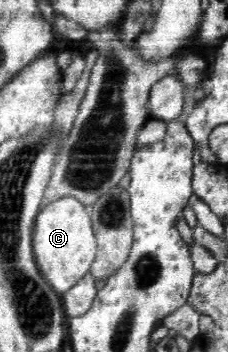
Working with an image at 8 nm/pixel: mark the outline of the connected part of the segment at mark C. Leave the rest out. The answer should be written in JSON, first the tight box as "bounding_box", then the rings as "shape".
{"bounding_box":[34,196,98,292],"shape":[[[71,196],[43,205],[34,227],[34,253],[39,272],[56,292],[69,291],[90,273],[98,251],[98,241],[85,204]]]}

